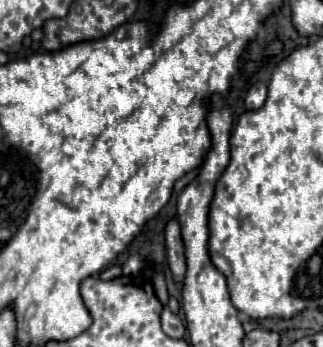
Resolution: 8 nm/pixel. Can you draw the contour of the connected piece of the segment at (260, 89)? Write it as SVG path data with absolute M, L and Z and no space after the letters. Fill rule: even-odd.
M255 82L249 88L247 96L245 96L245 106L249 110L257 110L257 108L261 108L265 104L265 98L267 98L267 84L265 82Z

